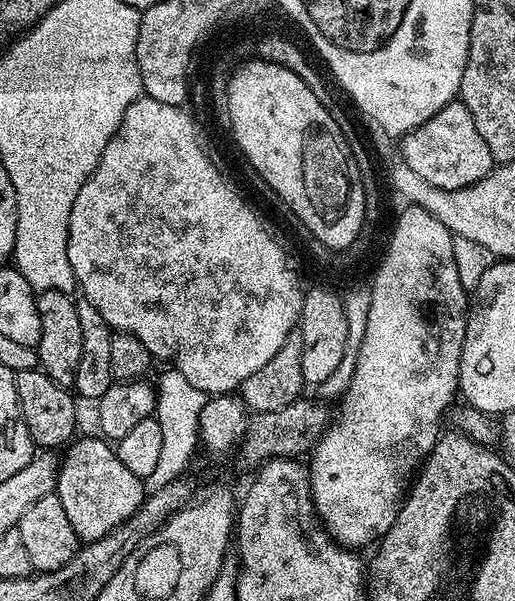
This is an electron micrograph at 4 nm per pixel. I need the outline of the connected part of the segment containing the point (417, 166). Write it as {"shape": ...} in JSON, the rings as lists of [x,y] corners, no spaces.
{"shape":[[[459,101],[447,103],[441,111],[434,113],[434,117],[430,117],[430,121],[403,136],[402,143],[405,163],[423,180],[442,189],[458,190],[472,186],[494,168],[490,149],[486,149],[486,141],[482,141],[482,136],[478,134],[474,117],[470,117],[470,109],[466,109],[466,105]]]}

